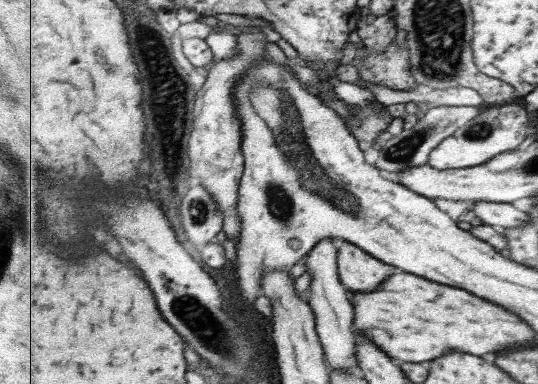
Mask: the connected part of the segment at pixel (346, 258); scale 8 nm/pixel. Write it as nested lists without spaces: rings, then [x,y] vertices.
[[[344,241],[339,248],[340,280],[354,292],[374,292],[394,272],[398,268],[374,258],[352,242]]]

